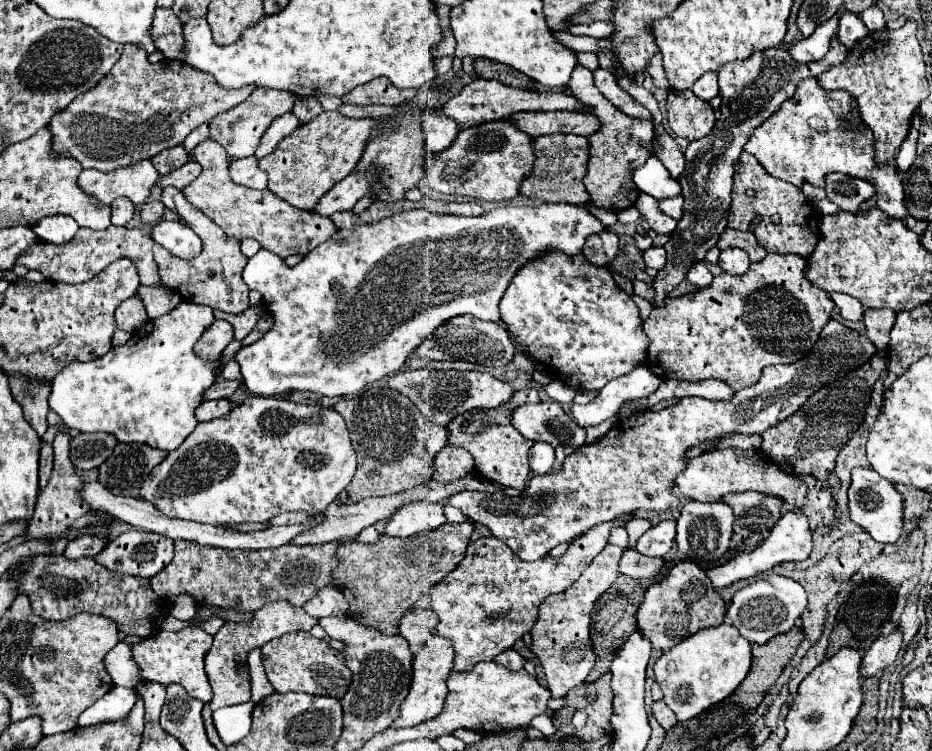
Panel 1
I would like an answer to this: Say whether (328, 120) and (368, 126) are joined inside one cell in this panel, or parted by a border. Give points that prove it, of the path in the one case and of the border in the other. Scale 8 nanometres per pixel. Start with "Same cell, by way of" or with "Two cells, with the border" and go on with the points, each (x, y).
Same cell, by way of (348, 123)

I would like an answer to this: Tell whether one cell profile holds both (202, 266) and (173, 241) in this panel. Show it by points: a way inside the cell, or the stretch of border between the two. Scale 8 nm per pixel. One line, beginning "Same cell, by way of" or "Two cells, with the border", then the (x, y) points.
Two cells, with the border (154, 242), (167, 249), (175, 257), (184, 260), (197, 258), (203, 250), (202, 239), (193, 229), (179, 220)

